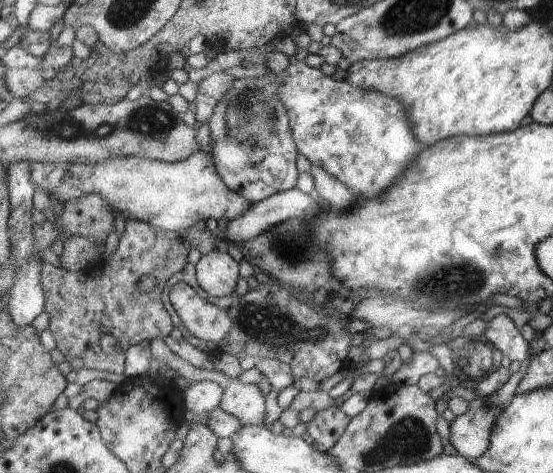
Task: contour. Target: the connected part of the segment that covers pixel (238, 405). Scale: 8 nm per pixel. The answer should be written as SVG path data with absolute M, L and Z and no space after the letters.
M204 371L208 377L218 381L226 390L222 409L234 414L244 426L264 426L268 419L268 399L257 384L242 383L238 378L230 378L216 371Z

